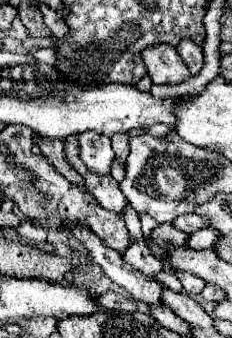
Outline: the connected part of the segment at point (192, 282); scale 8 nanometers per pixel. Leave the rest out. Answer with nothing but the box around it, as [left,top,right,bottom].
[176,271,206,295]

